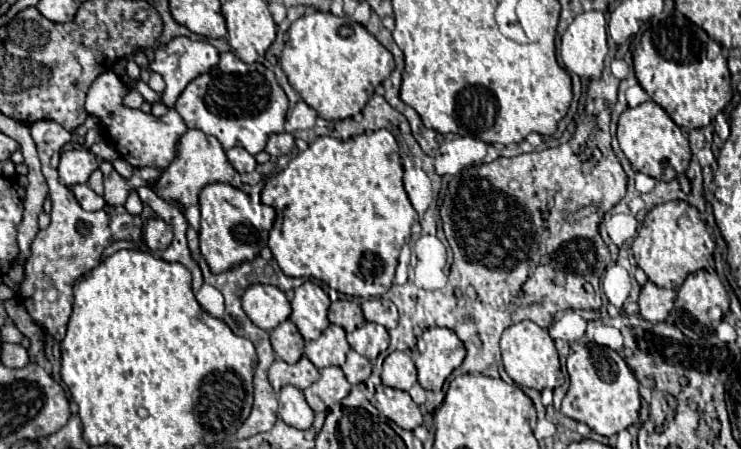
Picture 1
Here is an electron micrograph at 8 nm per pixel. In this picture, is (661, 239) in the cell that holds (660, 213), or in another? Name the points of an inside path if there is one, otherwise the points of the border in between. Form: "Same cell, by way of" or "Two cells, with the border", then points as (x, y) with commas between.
Same cell, by way of (660, 238)

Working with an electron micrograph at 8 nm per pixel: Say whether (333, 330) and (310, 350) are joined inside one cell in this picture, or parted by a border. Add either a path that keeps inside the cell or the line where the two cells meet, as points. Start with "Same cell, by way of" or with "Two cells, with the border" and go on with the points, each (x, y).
Same cell, by way of (325, 343)

